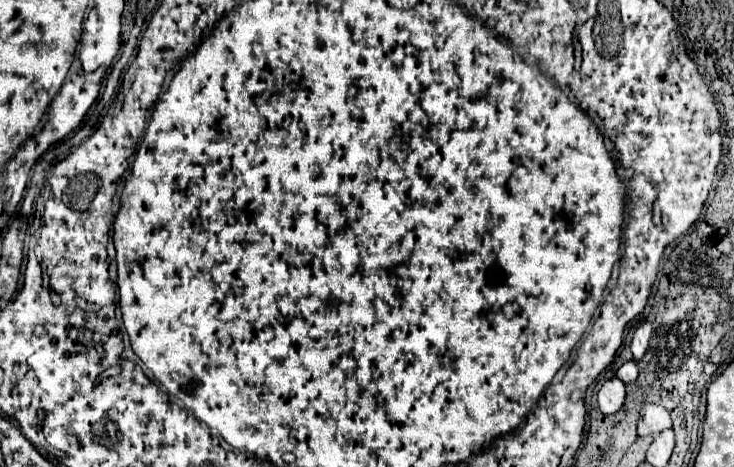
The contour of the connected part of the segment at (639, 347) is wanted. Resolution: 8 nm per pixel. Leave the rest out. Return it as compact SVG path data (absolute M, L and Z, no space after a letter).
M644 321L644 323L636 329L636 333L634 333L634 337L632 337L632 345L630 345L632 355L634 355L636 361L644 357L646 347L648 347L648 341L650 341L650 335L652 335L652 323L650 323L650 321Z

